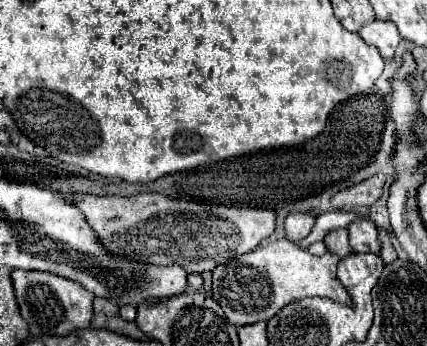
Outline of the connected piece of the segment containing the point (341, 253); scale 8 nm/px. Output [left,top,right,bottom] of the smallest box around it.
[332,229,356,257]

